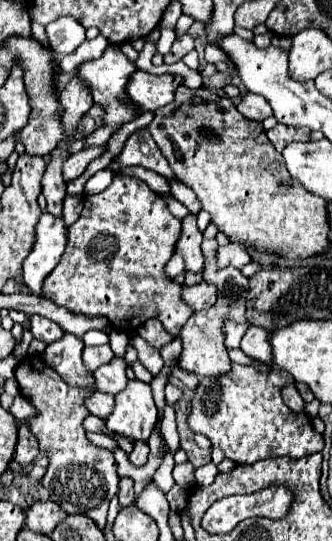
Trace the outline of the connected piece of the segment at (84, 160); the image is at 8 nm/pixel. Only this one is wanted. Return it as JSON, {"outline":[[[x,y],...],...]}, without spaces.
{"outline":[[[101,145],[101,147],[91,147],[91,149],[85,149],[85,151],[79,151],[79,153],[71,155],[71,157],[67,157],[67,159],[65,159],[65,165],[63,165],[65,183],[69,183],[69,181],[81,177],[81,173],[83,173],[85,167],[87,167],[87,163],[89,163],[91,159],[99,157],[103,151],[105,151],[105,145]]]}

